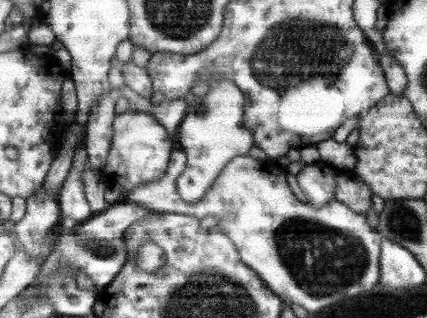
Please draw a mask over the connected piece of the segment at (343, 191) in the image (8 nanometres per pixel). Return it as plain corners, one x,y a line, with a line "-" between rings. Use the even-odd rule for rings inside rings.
344,170
334,175
337,182
334,199
342,202
358,213
366,213
373,206
373,190
362,182
352,170

